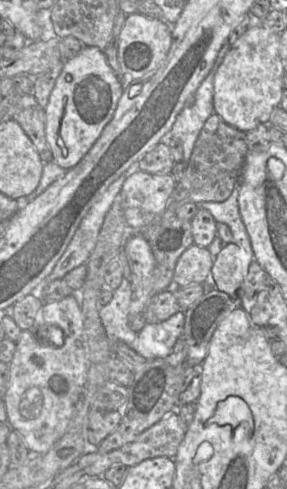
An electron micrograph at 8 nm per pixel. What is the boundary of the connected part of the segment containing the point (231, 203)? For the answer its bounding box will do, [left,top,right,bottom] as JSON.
[202,184,253,254]

